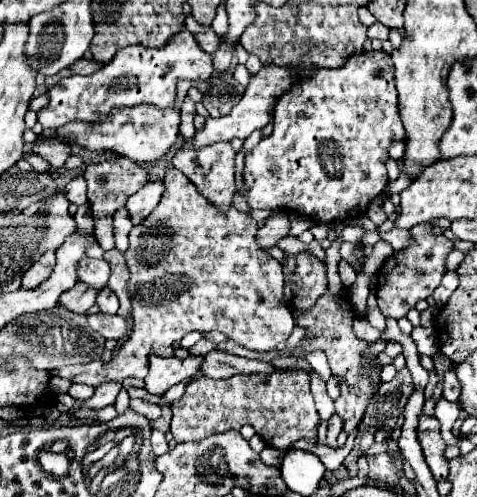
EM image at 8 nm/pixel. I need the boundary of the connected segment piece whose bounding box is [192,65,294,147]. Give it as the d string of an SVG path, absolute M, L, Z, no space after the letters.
M264 65L262 71L258 71L250 79L244 97L240 99L238 105L232 107L230 115L218 117L218 119L208 117L206 119L206 127L196 133L192 145L194 147L204 147L204 145L212 145L212 143L218 143L218 141L232 141L234 137L238 137L238 139L244 141L252 131L258 131L258 129L266 127L272 121L272 113L274 113L274 105L276 105L278 97L282 97L282 93L286 93L286 89L292 89L294 87L294 77L290 77L290 75L292 73L290 71L284 71L282 67Z

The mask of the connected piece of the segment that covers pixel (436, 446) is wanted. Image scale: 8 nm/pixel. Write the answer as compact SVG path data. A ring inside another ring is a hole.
M420 417L420 427L418 427L418 441L424 449L426 463L434 475L436 481L446 481L448 479L448 459L444 457L446 443L440 435L440 423L436 417Z

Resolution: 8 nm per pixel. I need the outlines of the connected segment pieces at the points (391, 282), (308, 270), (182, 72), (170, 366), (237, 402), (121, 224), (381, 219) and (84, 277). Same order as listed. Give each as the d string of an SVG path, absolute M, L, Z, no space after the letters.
M422 223L422 225L416 225L414 229L410 229L410 235L412 235L410 245L402 251L390 255L382 263L382 267L378 271L376 295L378 295L378 307L384 317L394 317L394 319L406 317L406 313L420 299L430 297L434 293L434 289L440 285L442 275L446 273L446 255L454 249L454 245L442 233L434 235L432 227L434 227L432 223Z
M308 253L288 257L284 263L284 301L294 311L306 311L328 289L324 263Z
M184 29L176 33L166 47L146 49L142 45L130 45L120 49L116 57L106 63L94 75L72 75L48 89L50 105L38 111L38 121L44 129L58 129L70 121L96 121L98 115L108 115L114 105L138 105L152 103L166 107L176 99L176 81L206 81L212 75L212 57L204 53L194 37Z
M152 357L150 361L150 373L144 379L144 389L152 395L164 395L172 385L190 379L198 373L202 357Z
M274 371L270 375L254 373L254 375L236 375L230 379L208 379L200 377L194 379L188 387L184 397L172 405L172 427L170 433L178 443L184 441L200 441L202 437L210 437L212 433L226 433L230 429L240 431L244 425L252 425L256 433L268 443L268 447L288 451L294 447L296 441L308 439L316 443L316 425L318 425L318 411L314 407L314 399L310 393L310 377L306 371Z
M123 207L117 211L113 217L113 227L114 227L114 238L115 238L115 248L124 253L129 247L128 236L133 228L133 223Z
M371 204L366 214L376 226L382 225L387 220L387 215L381 206Z
M82 257L82 261L78 261L78 281L86 283L92 289L100 289L108 283L110 277L110 267L104 259L88 259Z

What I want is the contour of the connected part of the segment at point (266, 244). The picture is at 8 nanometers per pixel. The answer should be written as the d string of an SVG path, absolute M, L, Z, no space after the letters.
M274 213L258 229L258 245L262 249L270 249L270 247L278 245L280 239L288 237L288 233L290 233L290 215L288 213Z

